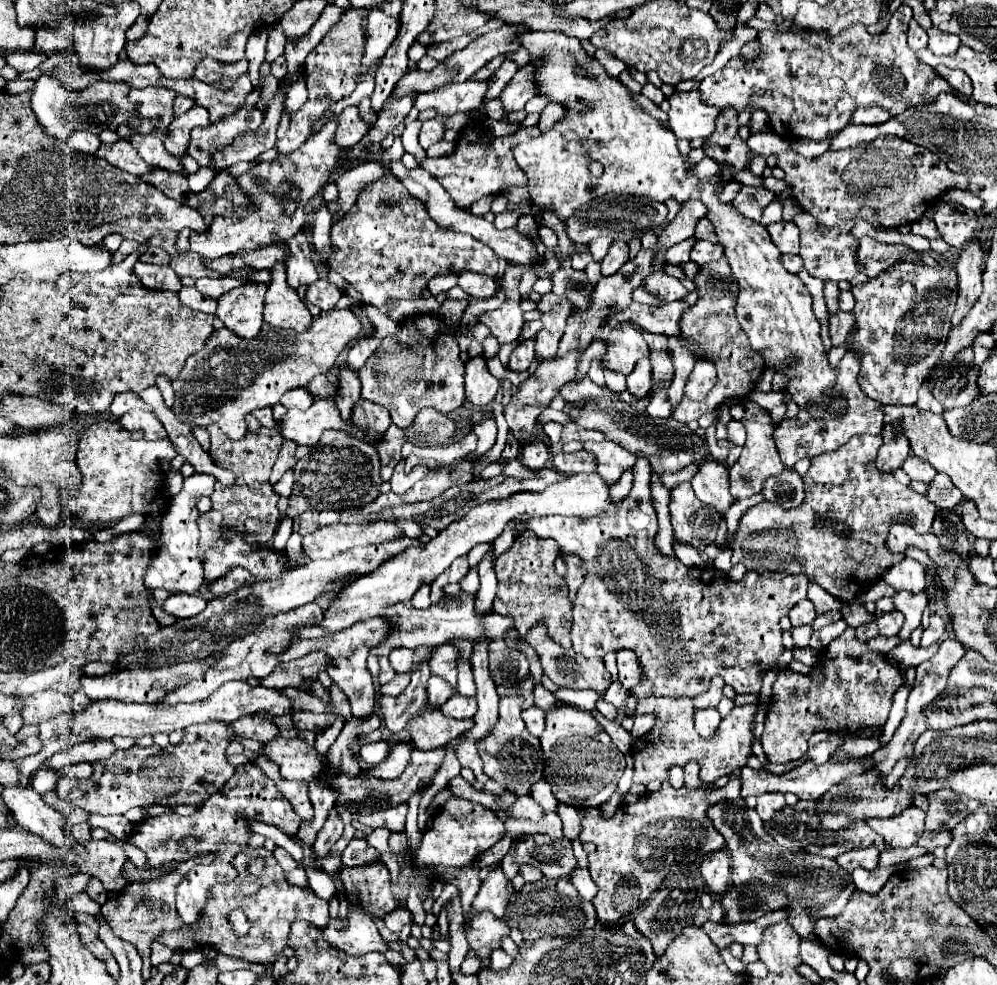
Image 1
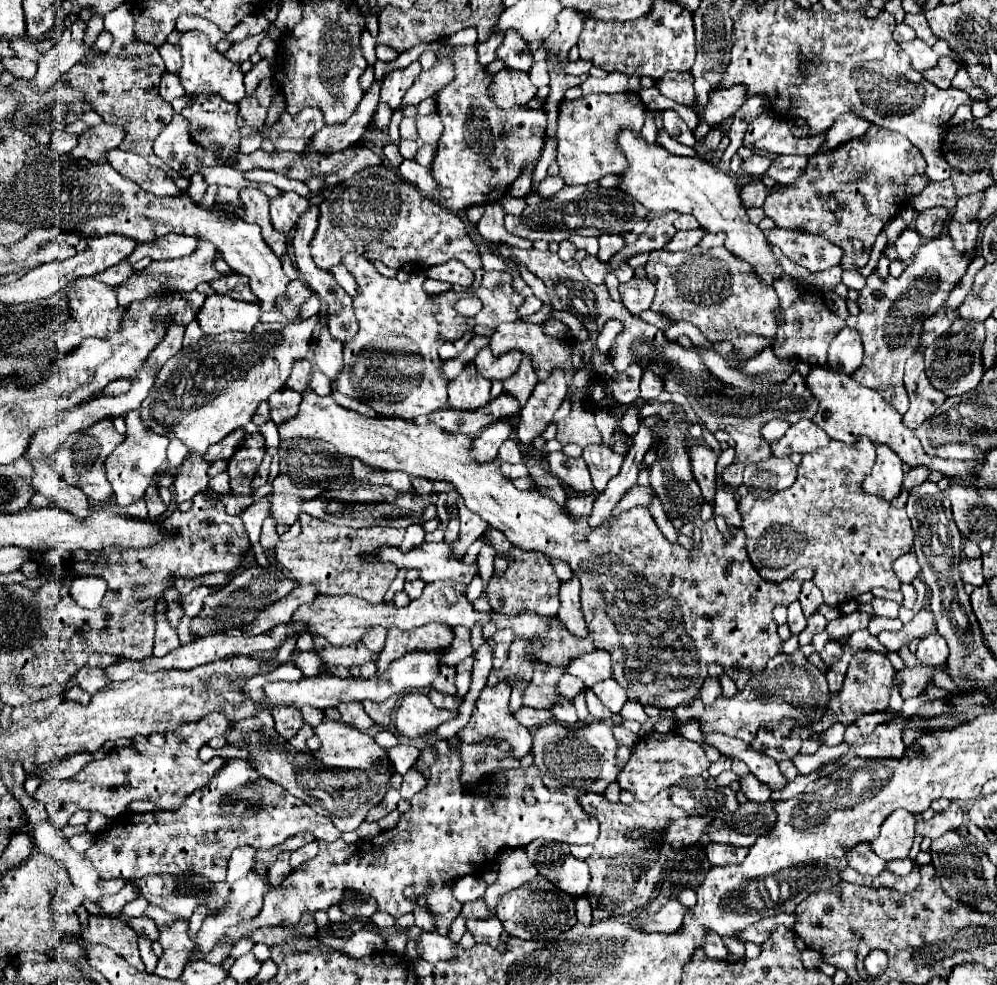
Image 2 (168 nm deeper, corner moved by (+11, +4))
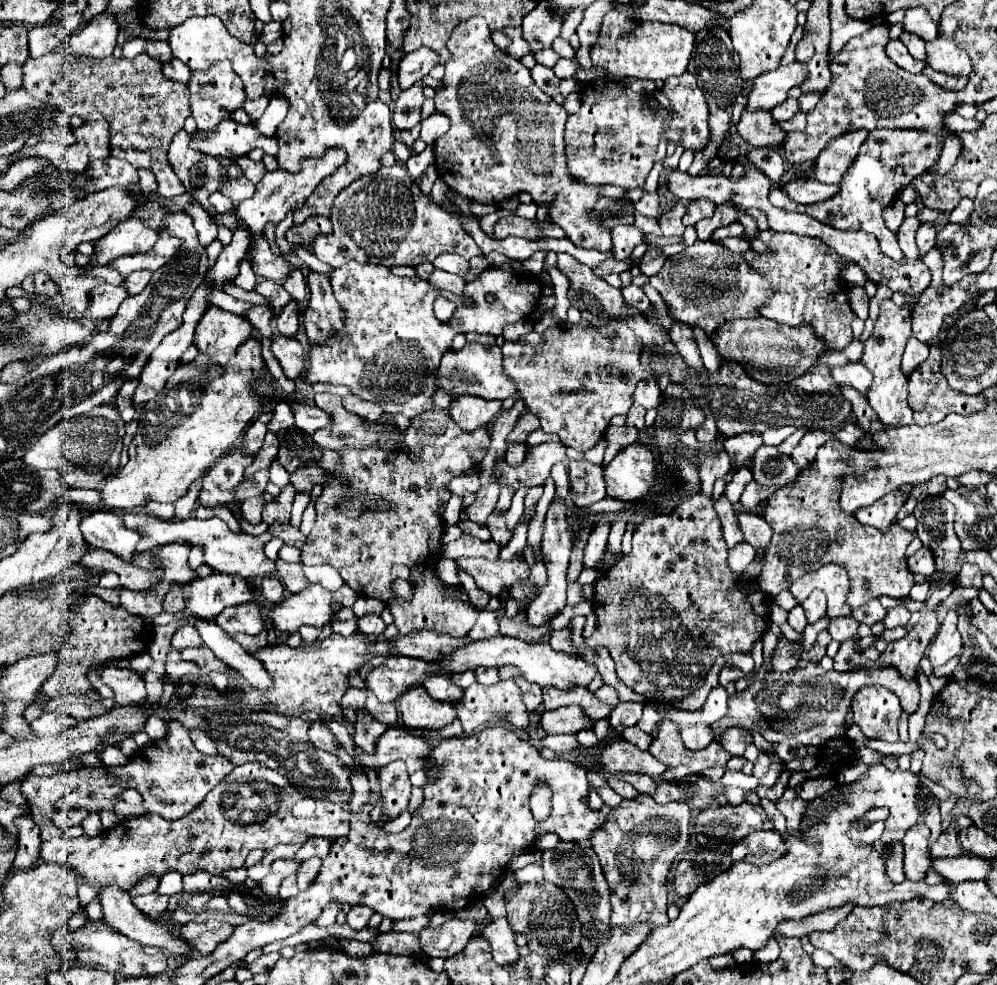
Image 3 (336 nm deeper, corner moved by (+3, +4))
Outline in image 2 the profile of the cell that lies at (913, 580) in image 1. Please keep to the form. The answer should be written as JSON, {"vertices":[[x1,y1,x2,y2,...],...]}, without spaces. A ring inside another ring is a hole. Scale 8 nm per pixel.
{"vertices":[[915,553,901,555,901,557,895,561,893,569,895,569,895,575,899,577,899,581,901,581,901,583,911,583,911,581,917,577,917,573,919,573]]}

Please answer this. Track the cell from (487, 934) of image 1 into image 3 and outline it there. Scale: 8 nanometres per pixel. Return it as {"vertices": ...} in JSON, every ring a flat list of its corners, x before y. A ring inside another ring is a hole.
{"vertices":[[505,917,493,919,481,931,481,935,487,937,487,941,491,943,491,953,493,953,493,959,497,963,511,963,511,961,515,961,519,957,517,945,515,945,515,933,511,931]]}

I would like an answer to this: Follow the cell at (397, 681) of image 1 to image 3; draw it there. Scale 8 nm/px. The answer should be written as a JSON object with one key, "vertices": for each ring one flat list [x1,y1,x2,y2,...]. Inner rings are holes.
{"vertices":[[431,409,411,421,409,429,403,433,403,439,411,443,411,455,393,455,379,449,341,451,341,463,333,471,337,479,325,485,323,493,315,501,316,521,301,549,301,563,333,565,341,573,345,585,349,585,353,591,389,603,401,635,433,629,437,633,447,633,461,639,475,625,479,613,459,601,443,599,443,583,437,577,436,562,431,554,434,554,432,547,439,543,445,531,445,525,441,523,441,503,445,507,451,497,447,483,451,477,483,459,491,441,491,423,475,431,463,431,451,419,447,409],[343,479,349,479,353,493,367,491,369,495,383,497,393,505,393,509,383,513,365,513,359,519,345,517,335,507,335,503,341,499,341,489,347,489],[395,579,405,579,411,583,411,601,393,599,391,583]]}

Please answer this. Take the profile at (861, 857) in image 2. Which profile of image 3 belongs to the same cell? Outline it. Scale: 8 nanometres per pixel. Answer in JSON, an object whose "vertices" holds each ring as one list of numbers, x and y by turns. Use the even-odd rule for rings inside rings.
{"vertices":[[901,843,891,845,885,849,885,871,893,883,901,883,905,879,903,875,903,847]]}

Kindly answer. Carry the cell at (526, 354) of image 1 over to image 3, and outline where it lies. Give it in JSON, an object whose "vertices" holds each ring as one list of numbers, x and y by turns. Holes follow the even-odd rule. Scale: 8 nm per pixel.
{"vertices":[[467,343,461,351,447,351,441,359,441,377,437,385,453,395,471,393,485,399,507,399,517,393,517,385,513,379,505,375,501,348,497,345,481,345,481,343]]}

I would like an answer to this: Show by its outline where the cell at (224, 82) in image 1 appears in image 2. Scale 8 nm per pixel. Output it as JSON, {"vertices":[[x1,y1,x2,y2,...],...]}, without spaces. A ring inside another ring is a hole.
{"vertices":[[163,43,157,51,159,51,159,55,163,57,165,67,167,67,169,73,179,73,179,71,181,71,181,55,179,55,179,51,175,49,175,45]]}

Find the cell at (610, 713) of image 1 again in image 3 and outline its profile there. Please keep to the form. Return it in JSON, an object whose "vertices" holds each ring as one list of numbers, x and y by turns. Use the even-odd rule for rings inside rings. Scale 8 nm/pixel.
{"vertices":[[603,685,601,689,597,689,597,691,595,691,595,697,597,697,601,703,607,703,607,705,611,705,611,707,615,707,615,705,619,703,615,689,611,689,611,687,607,687,607,685]]}

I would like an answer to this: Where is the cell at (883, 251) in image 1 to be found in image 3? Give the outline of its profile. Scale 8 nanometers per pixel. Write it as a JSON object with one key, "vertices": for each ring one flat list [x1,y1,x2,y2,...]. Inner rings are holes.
{"vertices":[[921,225,917,231,917,249,919,249,919,257,923,257,927,251,931,251,935,247,935,237,937,231,933,225]]}

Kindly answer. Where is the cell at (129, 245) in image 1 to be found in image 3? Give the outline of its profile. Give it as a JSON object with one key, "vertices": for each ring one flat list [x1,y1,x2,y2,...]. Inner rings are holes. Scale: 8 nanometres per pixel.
{"vertices":[[129,217,123,223,119,223,119,227,111,231,111,235,105,235,95,243,93,259,87,265,83,265,83,269,105,267,121,255,135,255,139,251,147,251,155,245,157,235,159,233,145,227,141,219]]}

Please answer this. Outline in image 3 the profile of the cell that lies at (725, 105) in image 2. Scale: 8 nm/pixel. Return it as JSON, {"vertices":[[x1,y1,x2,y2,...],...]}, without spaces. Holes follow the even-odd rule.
{"vertices":[[799,61,789,67,777,67,775,71,767,71,767,75,759,75,747,95,745,111,771,109,777,103,783,103,787,99,787,91,795,85,801,85,805,77,807,69]]}

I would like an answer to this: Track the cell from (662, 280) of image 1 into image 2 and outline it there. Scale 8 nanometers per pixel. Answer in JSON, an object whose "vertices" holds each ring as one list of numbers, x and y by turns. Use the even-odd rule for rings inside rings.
{"vertices":[[633,277,627,283,619,285,621,303,633,313,639,315,651,307,651,301,655,297,655,285,645,277]]}

